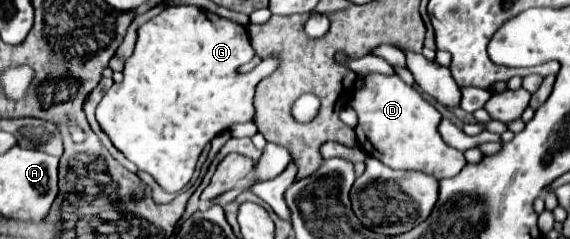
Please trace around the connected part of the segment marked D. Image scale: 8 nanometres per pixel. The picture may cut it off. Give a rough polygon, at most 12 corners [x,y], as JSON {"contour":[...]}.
{"contour":[[367,75],[349,105],[359,147],[435,179],[467,163],[441,113],[397,75]]}

